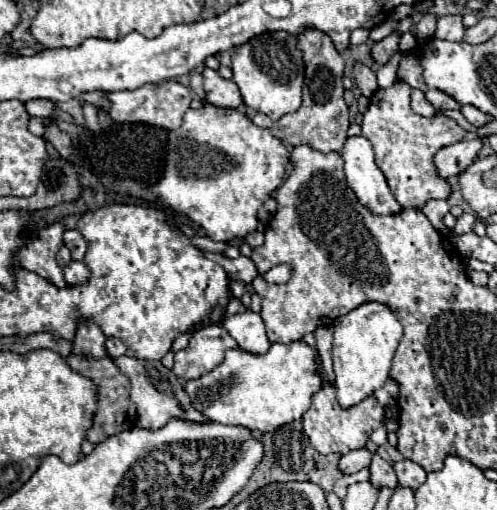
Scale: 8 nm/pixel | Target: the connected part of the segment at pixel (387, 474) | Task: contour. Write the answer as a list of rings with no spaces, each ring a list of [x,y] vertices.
[[[378,453],[372,455],[372,463],[370,463],[370,481],[374,483],[374,487],[398,487],[398,481],[394,477],[394,469],[388,461],[384,461]]]

